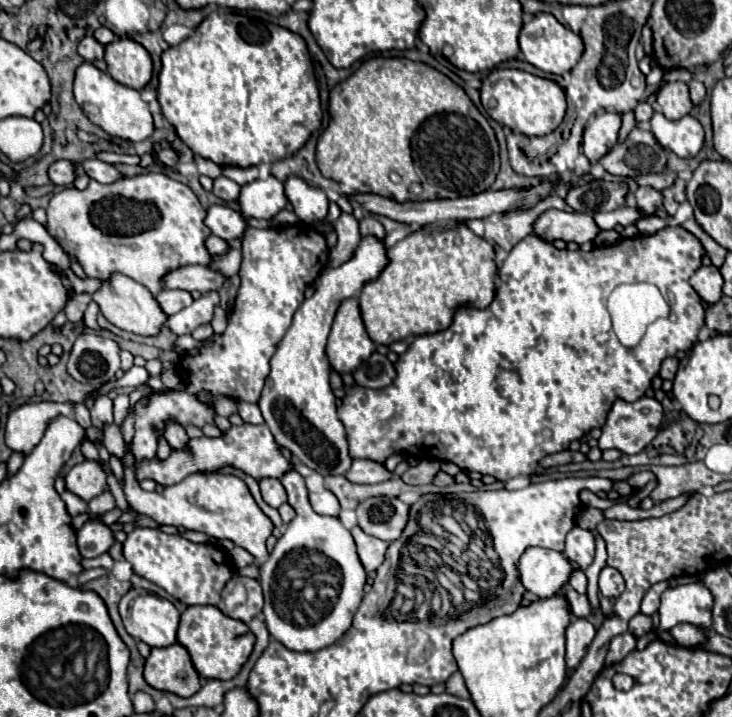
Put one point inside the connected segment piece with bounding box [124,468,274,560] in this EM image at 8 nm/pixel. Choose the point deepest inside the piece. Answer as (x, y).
(220, 505)

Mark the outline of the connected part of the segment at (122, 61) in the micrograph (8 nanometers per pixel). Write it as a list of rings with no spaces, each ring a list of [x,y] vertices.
[[[130,38],[106,44],[104,60],[108,74],[134,90],[142,90],[152,78],[152,58],[144,46]]]

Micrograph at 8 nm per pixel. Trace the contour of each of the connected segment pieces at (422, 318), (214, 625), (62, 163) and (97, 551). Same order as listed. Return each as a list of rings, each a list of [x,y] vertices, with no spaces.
[[[468,226],[450,230],[418,230],[388,248],[390,264],[360,292],[360,312],[370,338],[390,346],[408,336],[436,334],[450,328],[460,306],[486,308],[494,300],[494,248]]]
[[[188,606],[180,618],[178,642],[190,652],[194,668],[200,676],[230,680],[240,672],[244,662],[252,654],[256,636],[244,622],[224,616],[216,606]]]
[[[58,160],[50,166],[48,176],[56,186],[72,186],[76,180],[76,166],[70,160]]]
[[[88,520],[80,530],[78,530],[78,550],[82,558],[96,558],[114,544],[114,536],[108,526]]]

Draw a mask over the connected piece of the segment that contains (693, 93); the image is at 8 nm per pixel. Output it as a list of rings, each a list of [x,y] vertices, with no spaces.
[[[692,80],[688,86],[690,86],[690,98],[692,98],[692,104],[698,106],[698,104],[704,100],[704,96],[706,96],[704,84],[702,84],[700,80]]]

